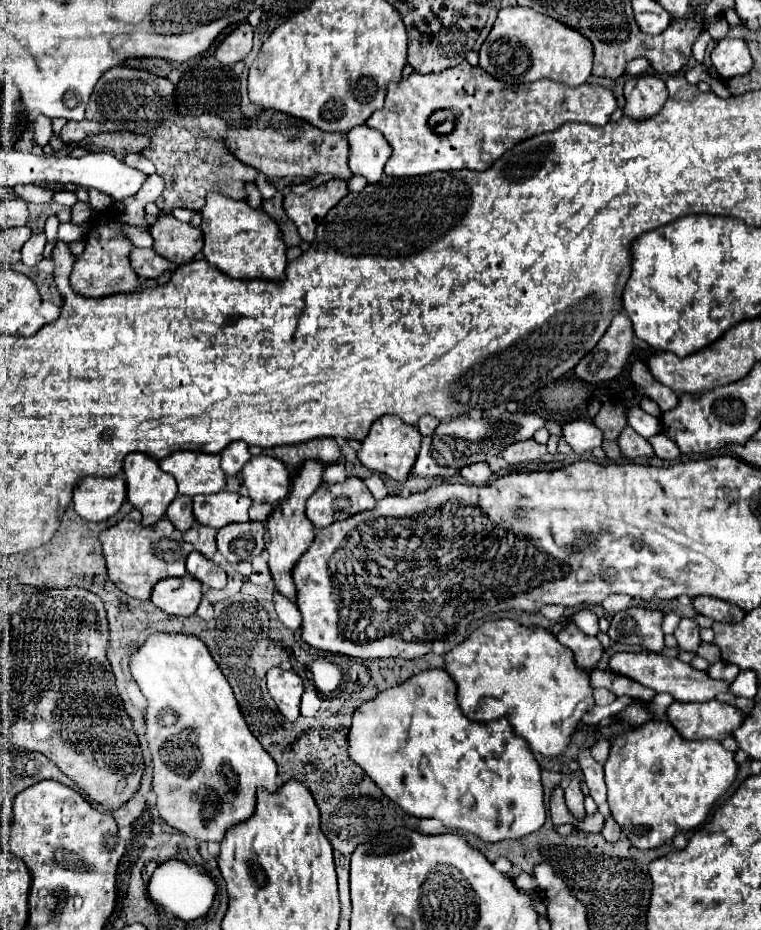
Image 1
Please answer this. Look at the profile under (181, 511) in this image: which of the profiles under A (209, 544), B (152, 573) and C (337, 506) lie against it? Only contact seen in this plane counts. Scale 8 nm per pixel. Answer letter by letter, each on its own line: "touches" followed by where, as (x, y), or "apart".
A: touches (189, 527)
B: touches (173, 524)
C: apart

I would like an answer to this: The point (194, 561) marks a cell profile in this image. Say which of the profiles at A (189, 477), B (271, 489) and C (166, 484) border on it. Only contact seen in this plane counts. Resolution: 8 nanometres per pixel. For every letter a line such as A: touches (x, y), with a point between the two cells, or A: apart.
A: apart
B: apart
C: apart

